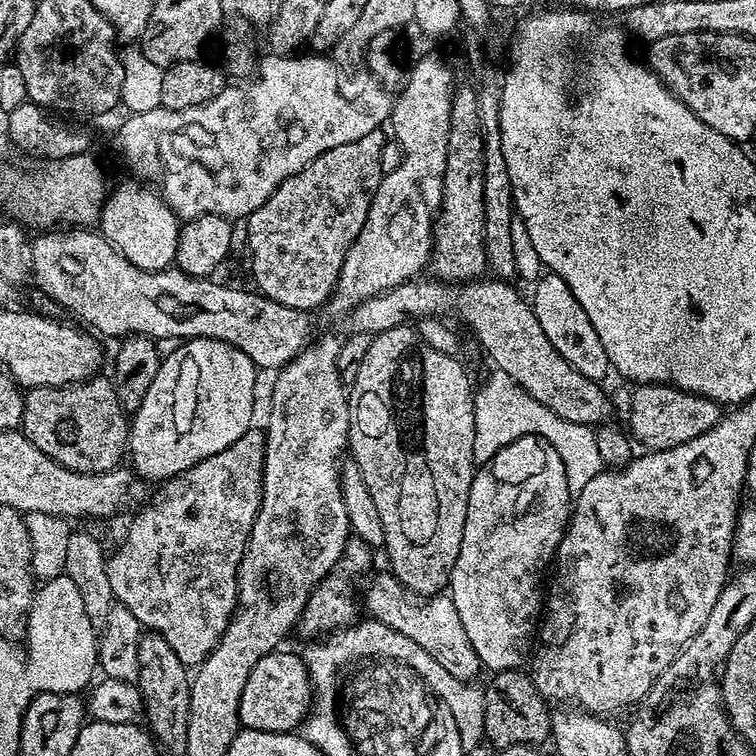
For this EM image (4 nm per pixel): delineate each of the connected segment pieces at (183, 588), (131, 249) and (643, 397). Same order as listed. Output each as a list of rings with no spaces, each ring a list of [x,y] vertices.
[[[249,430],[230,447],[190,466],[179,476],[173,476],[171,480],[163,483],[156,496],[133,518],[129,524],[124,540],[120,548],[107,557],[105,568],[107,578],[110,580],[110,588],[113,597],[121,604],[127,606],[132,614],[138,618],[140,624],[149,631],[157,631],[163,634],[166,642],[178,654],[178,658],[185,666],[198,666],[212,653],[212,647],[220,641],[226,626],[230,622],[232,613],[236,611],[236,575],[238,566],[242,562],[244,548],[248,544],[248,535],[254,526],[254,518],[260,512],[262,502],[262,490],[264,489],[264,442],[266,439],[263,431]]]
[[[131,179],[122,181],[117,188],[113,187],[109,191],[104,201],[104,208],[100,211],[98,228],[102,235],[120,251],[121,256],[134,262],[134,266],[147,272],[161,272],[163,268],[173,267],[180,241],[182,221],[180,217],[172,213],[172,207],[164,201],[164,197],[155,187],[145,186],[139,179]]]
[[[641,384],[632,388],[626,428],[637,445],[645,444],[645,449],[661,452],[682,446],[682,442],[690,442],[690,438],[698,438],[698,434],[706,434],[706,430],[720,421],[721,415],[721,405],[715,400],[707,400],[699,392],[685,392],[670,384]]]

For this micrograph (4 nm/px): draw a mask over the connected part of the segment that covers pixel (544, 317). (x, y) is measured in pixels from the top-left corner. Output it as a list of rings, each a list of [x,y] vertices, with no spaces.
[[[548,272],[541,275],[540,279],[535,281],[536,288],[530,292],[530,303],[534,314],[541,324],[542,330],[546,333],[546,338],[554,345],[554,350],[578,370],[578,374],[586,374],[586,378],[600,382],[603,376],[610,372],[608,355],[602,347],[602,342],[598,342],[598,333],[594,330],[594,325],[590,318],[586,318],[586,310],[582,310],[582,302],[574,298],[574,290],[566,286],[566,282],[558,274]]]

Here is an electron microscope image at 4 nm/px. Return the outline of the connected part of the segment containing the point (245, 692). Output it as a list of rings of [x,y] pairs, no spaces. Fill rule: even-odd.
[[[277,650],[258,658],[240,695],[240,722],[244,728],[263,732],[292,732],[307,720],[314,693],[303,655]]]

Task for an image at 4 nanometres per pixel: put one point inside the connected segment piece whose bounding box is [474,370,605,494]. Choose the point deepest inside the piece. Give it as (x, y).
(504, 411)

